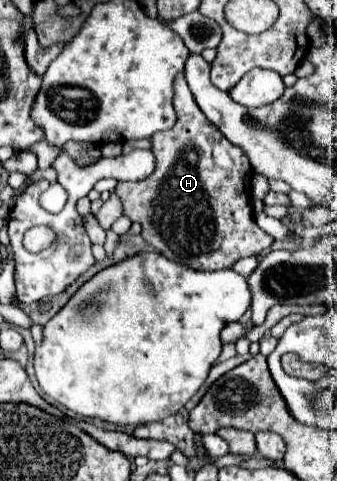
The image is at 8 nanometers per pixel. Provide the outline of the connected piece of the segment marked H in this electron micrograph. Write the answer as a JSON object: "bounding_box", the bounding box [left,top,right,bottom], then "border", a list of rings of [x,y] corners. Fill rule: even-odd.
{"bounding_box":[115,73,273,271],"border":[[[183,73],[177,75],[175,79],[173,105],[177,111],[175,127],[151,137],[151,151],[155,151],[157,159],[155,171],[147,179],[137,183],[121,181],[115,191],[123,201],[123,215],[129,217],[131,221],[141,223],[143,227],[141,235],[151,247],[155,247],[155,251],[181,265],[187,263],[193,269],[205,269],[205,271],[227,269],[237,259],[257,255],[273,243],[273,239],[269,239],[269,235],[265,235],[265,231],[261,231],[255,225],[253,209],[249,205],[251,197],[249,179],[253,177],[253,169],[247,155],[239,147],[235,147],[235,153],[231,155],[231,143],[201,113],[185,83]]]}

